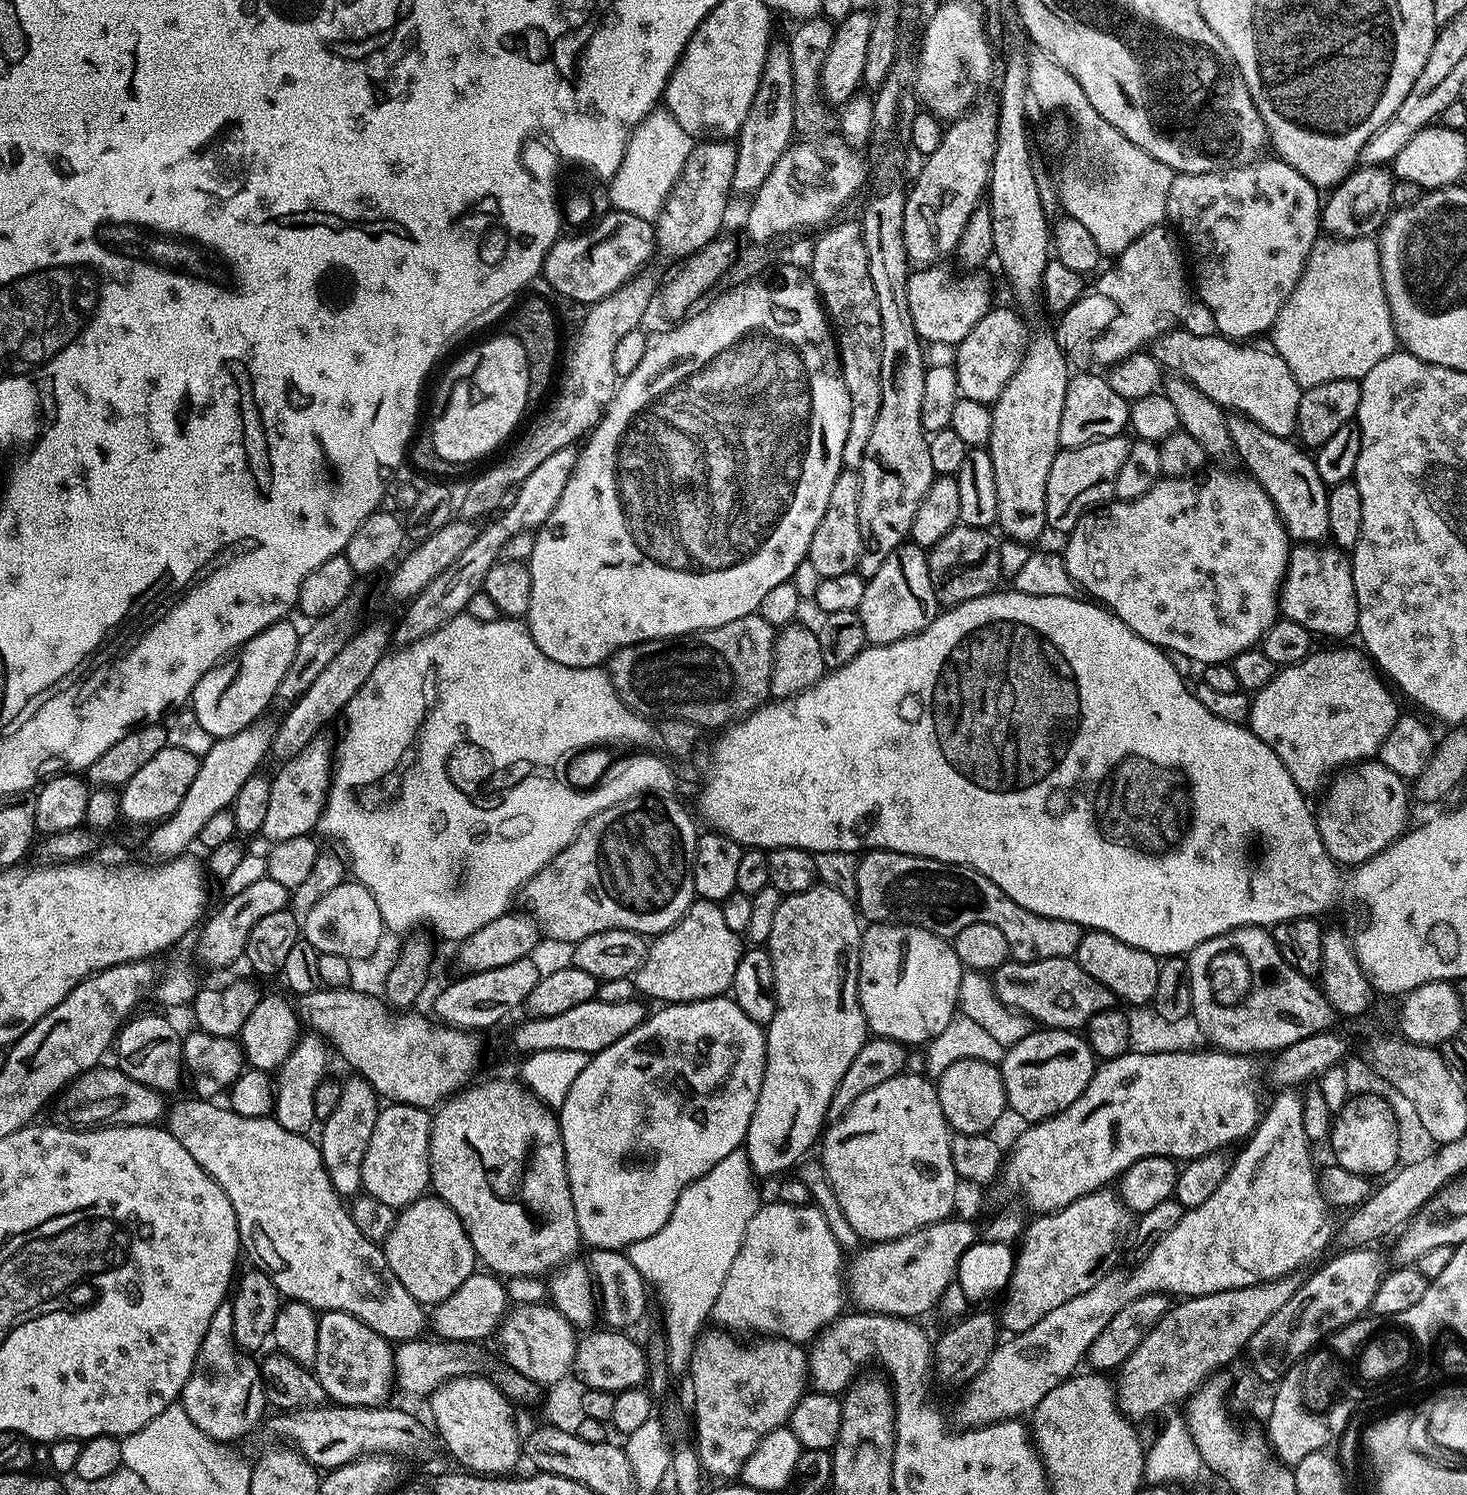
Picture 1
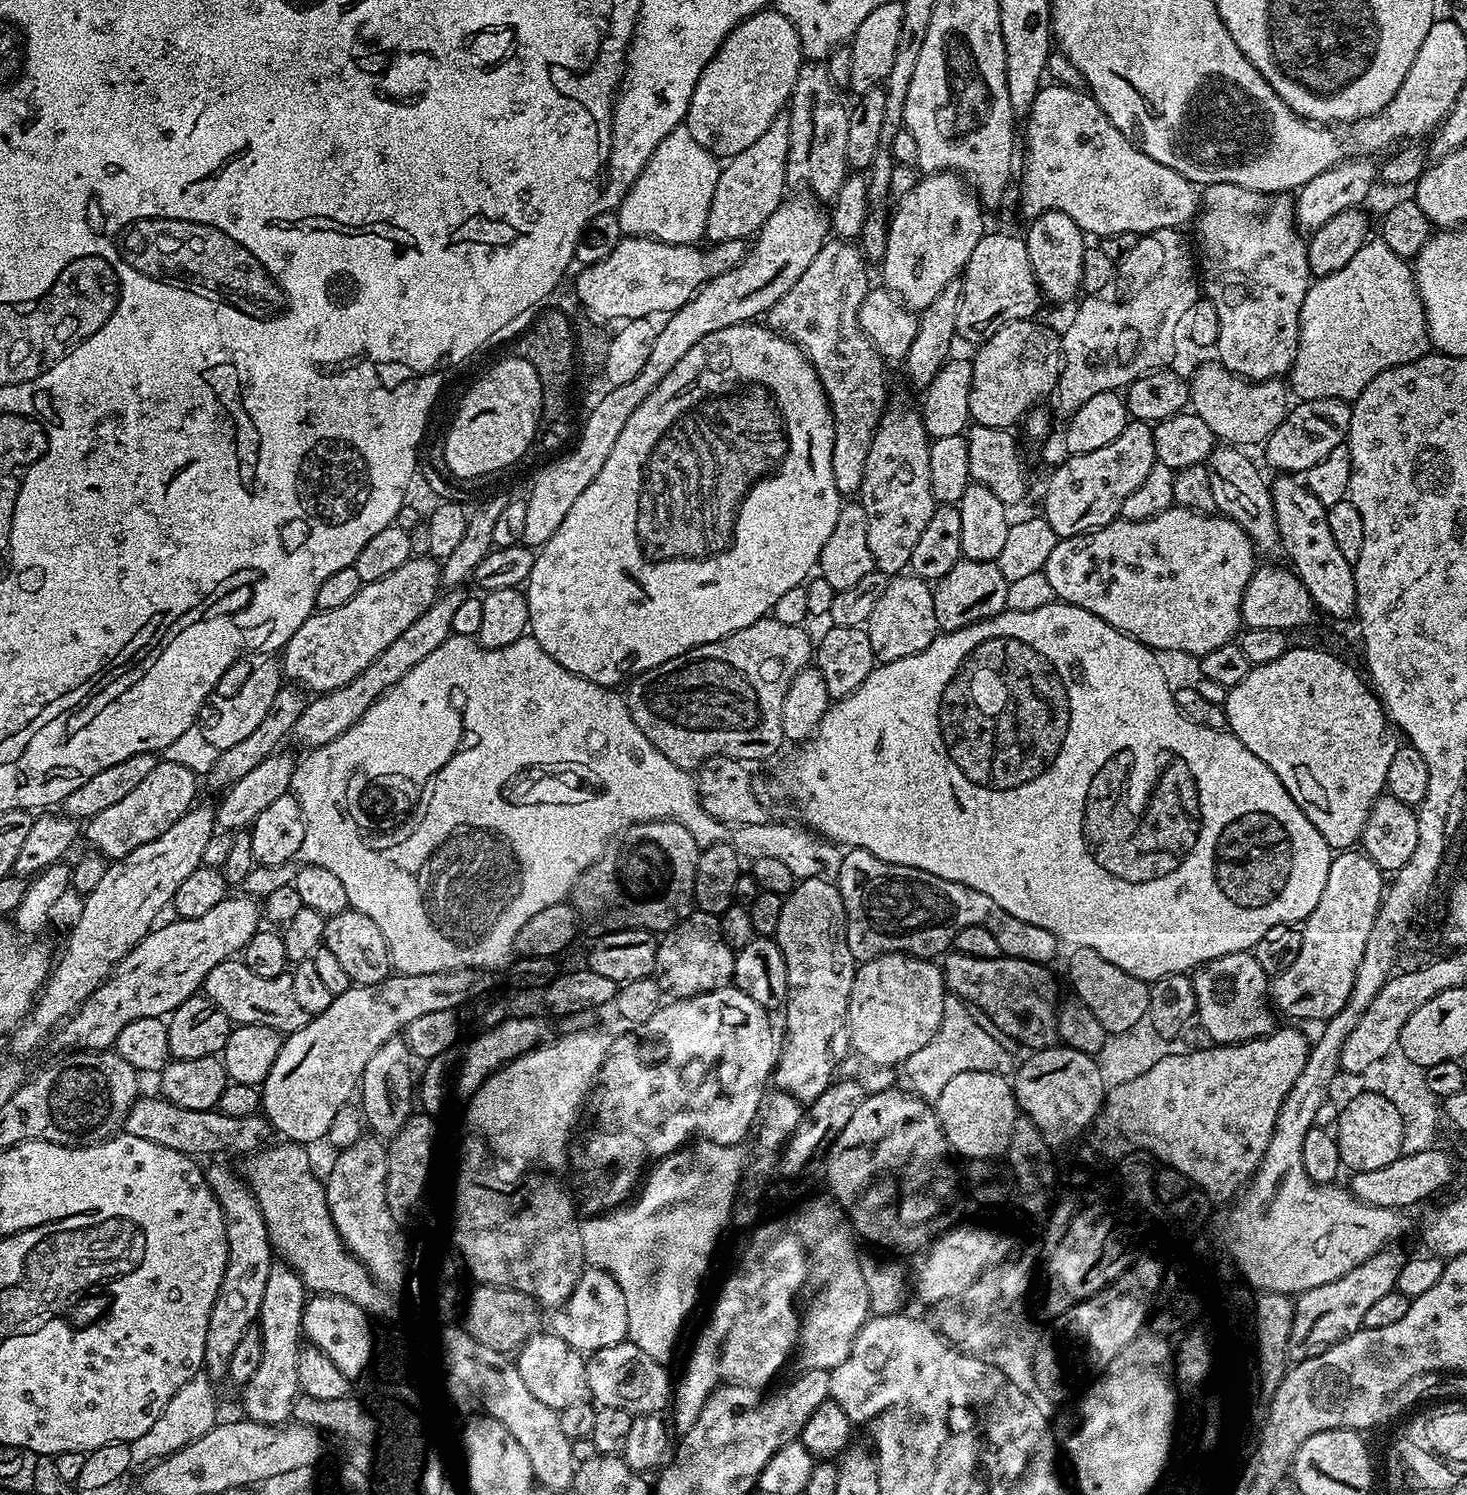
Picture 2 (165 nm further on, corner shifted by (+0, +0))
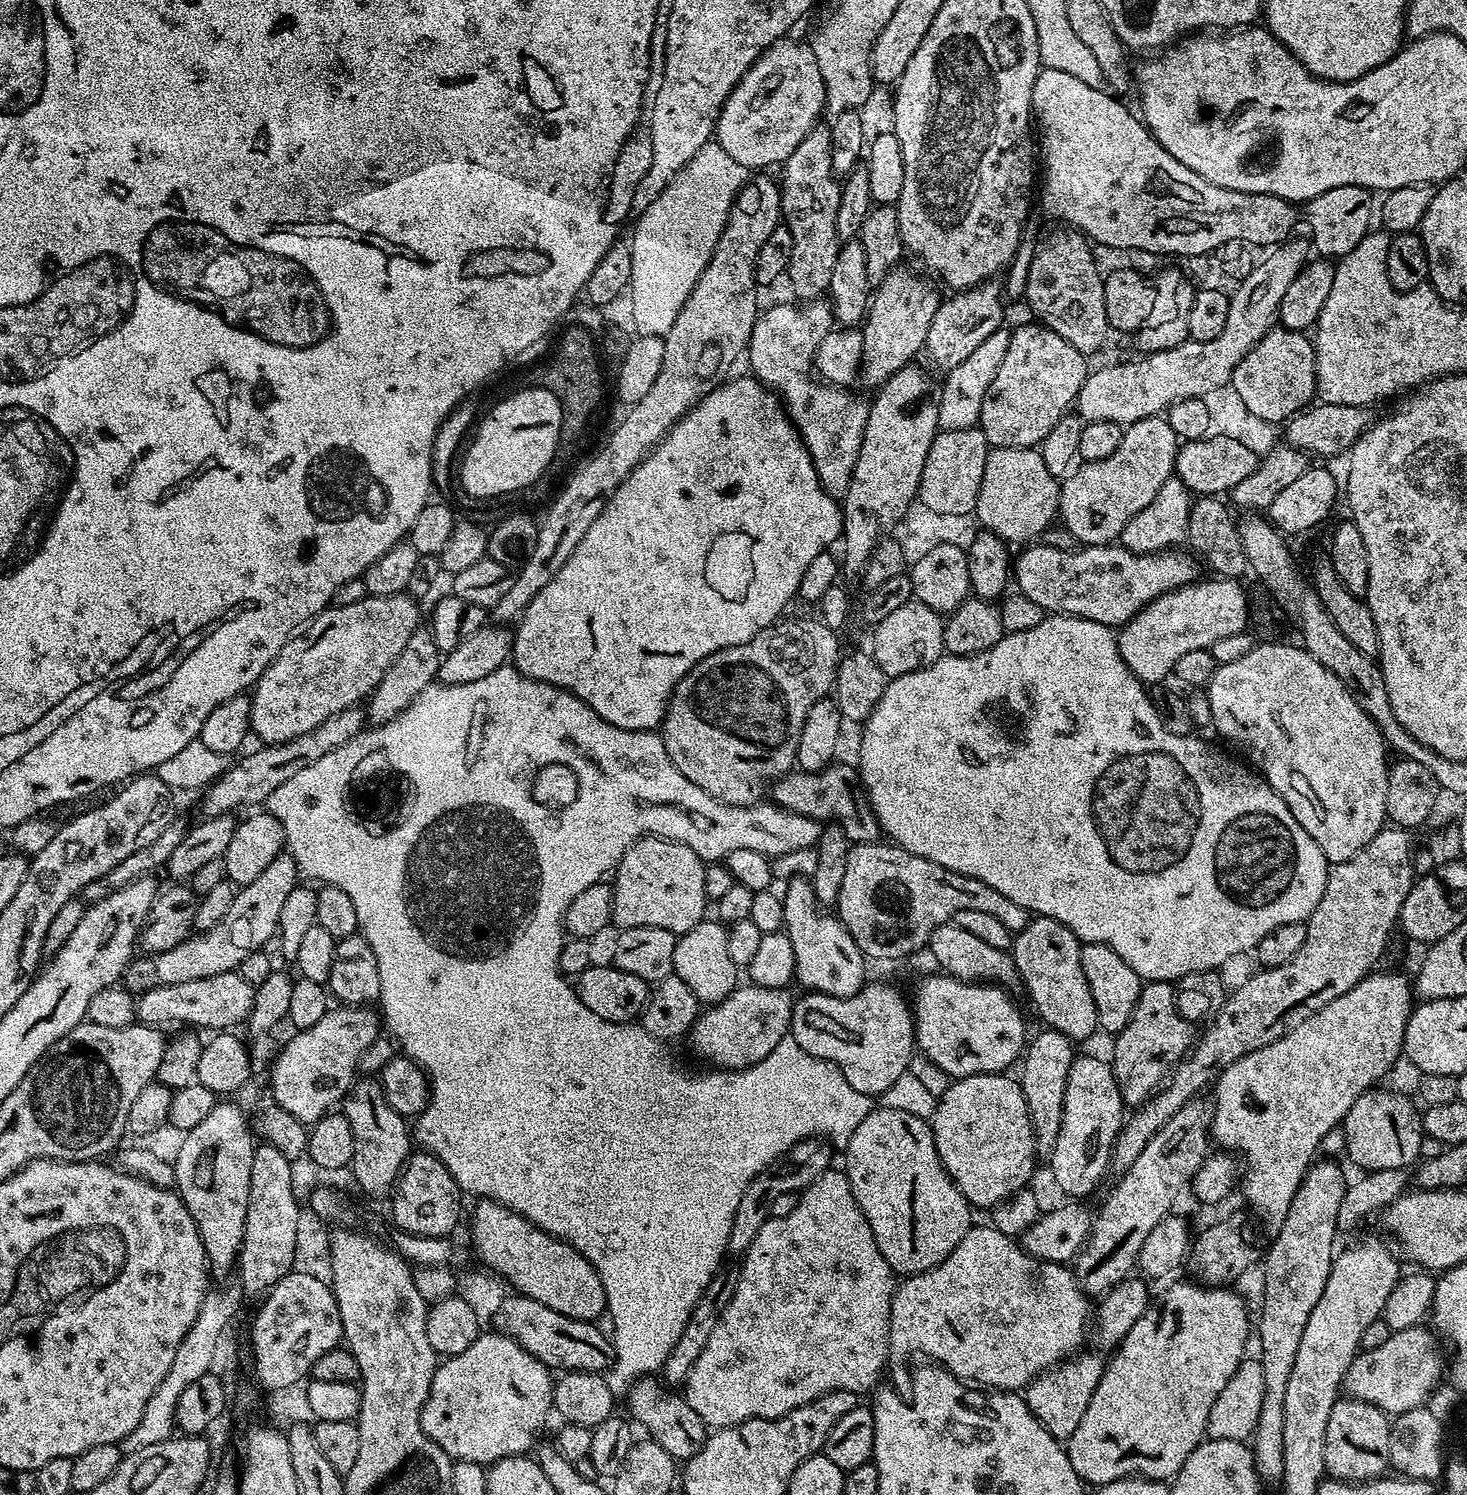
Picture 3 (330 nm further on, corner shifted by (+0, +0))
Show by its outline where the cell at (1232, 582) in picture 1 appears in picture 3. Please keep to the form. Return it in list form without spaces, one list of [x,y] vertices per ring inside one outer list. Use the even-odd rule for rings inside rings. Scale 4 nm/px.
[[[1032,542],[1023,549],[1024,553],[1014,560],[1014,584],[1019,595],[1030,598],[1030,602],[1038,602],[1045,613],[1081,616],[1099,624],[1123,626],[1130,618],[1134,618],[1154,598],[1163,592],[1173,592],[1184,584],[1191,584],[1197,579],[1196,564],[1198,560],[1188,550],[1165,550],[1162,552],[1131,552],[1119,543],[1089,544],[1076,546],[1071,552],[1068,548],[1055,548],[1052,544]]]

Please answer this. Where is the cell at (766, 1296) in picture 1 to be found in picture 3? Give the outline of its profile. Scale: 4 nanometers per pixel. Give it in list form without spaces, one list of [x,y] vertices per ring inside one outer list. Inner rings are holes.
[[[829,1170],[819,1176],[809,1188],[799,1193],[796,1208],[786,1214],[786,1218],[772,1216],[758,1230],[754,1242],[750,1242],[747,1252],[743,1253],[744,1265],[739,1265],[738,1286],[734,1286],[734,1298],[730,1298],[730,1306],[722,1310],[710,1339],[706,1341],[706,1347],[702,1354],[698,1354],[698,1362],[690,1370],[688,1379],[682,1385],[682,1395],[688,1401],[690,1410],[704,1419],[709,1429],[729,1428],[735,1424],[741,1424],[747,1420],[773,1420],[779,1416],[785,1416],[790,1410],[798,1406],[806,1406],[814,1402],[820,1396],[828,1392],[838,1390],[850,1390],[857,1394],[875,1389],[880,1376],[880,1371],[885,1371],[890,1360],[888,1350],[888,1331],[890,1330],[890,1306],[892,1295],[898,1287],[897,1277],[892,1268],[882,1258],[882,1250],[878,1250],[878,1242],[874,1242],[874,1230],[870,1230],[870,1222],[862,1214],[854,1194],[850,1190],[848,1173],[843,1170]]]

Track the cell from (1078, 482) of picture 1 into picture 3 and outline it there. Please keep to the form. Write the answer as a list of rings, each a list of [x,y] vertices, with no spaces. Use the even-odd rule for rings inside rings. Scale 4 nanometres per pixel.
[[[1163,415],[1147,416],[1138,422],[1127,425],[1122,434],[1122,442],[1118,442],[1118,450],[1110,454],[1110,458],[1090,460],[1081,463],[1075,474],[1063,477],[1060,485],[1060,511],[1059,523],[1068,527],[1070,535],[1081,545],[1110,544],[1119,541],[1122,530],[1138,510],[1150,506],[1154,494],[1162,487],[1176,470],[1176,449],[1178,437],[1170,422]]]

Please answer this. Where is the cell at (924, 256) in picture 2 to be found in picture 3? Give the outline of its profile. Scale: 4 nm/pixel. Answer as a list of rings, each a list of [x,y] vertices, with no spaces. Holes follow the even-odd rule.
[[[904,267],[891,268],[886,278],[875,285],[862,321],[864,349],[858,376],[873,386],[886,383],[895,372],[913,363],[916,355],[921,355],[930,322],[934,322],[934,314],[942,299],[941,293],[936,293],[935,286],[927,280],[927,275],[919,276]]]

